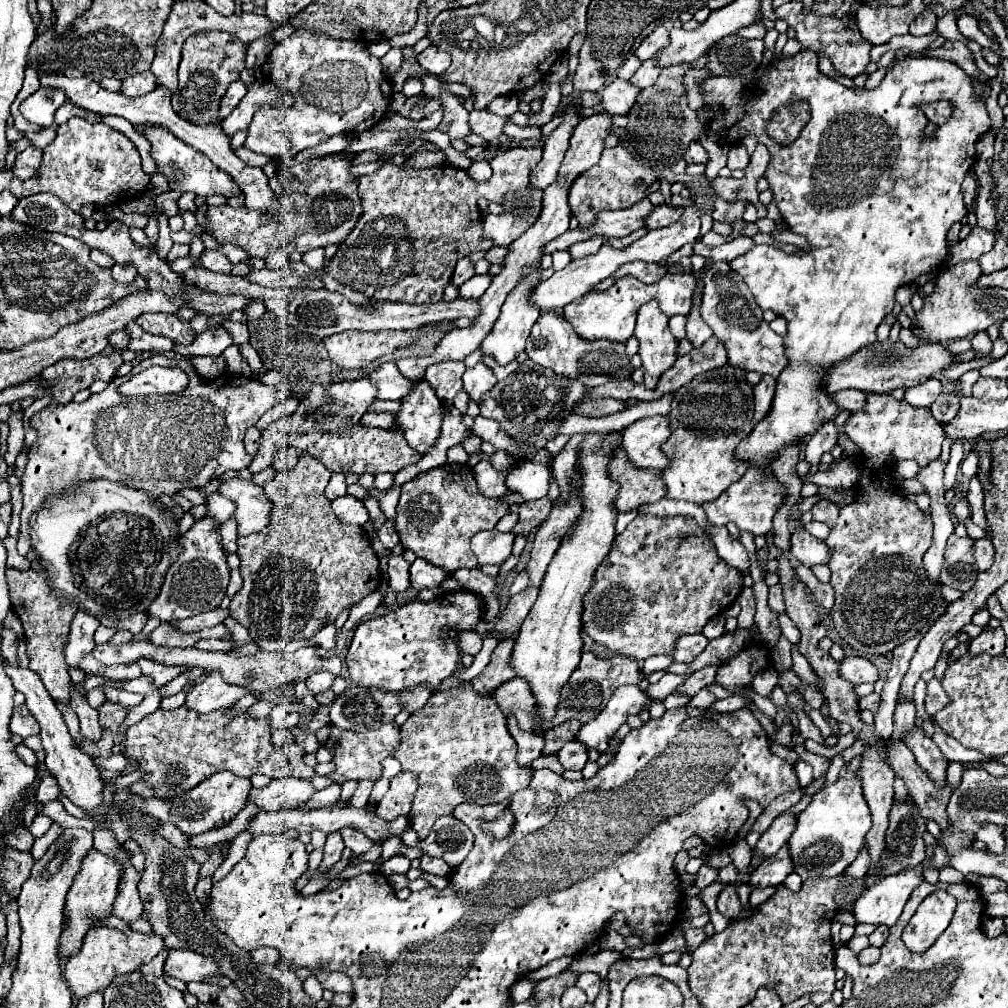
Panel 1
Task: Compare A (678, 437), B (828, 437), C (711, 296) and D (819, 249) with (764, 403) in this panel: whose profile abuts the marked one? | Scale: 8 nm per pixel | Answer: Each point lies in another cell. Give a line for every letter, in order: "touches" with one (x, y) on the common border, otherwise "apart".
A: touches (753, 404)
B: apart
C: touches (770, 376)
D: touches (771, 403)

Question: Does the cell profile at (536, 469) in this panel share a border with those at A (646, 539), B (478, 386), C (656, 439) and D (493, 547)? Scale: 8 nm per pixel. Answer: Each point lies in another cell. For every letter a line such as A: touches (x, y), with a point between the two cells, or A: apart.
A: apart
B: apart
C: apart
D: apart

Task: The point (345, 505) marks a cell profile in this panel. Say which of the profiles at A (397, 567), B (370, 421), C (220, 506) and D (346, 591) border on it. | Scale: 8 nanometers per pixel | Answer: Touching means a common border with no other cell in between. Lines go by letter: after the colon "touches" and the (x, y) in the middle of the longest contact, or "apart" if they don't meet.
A: apart
B: apart
C: apart
D: touches (340, 520)

